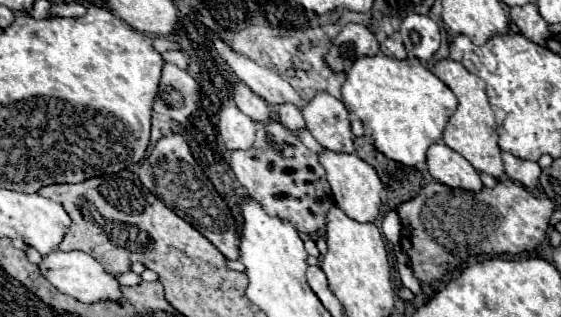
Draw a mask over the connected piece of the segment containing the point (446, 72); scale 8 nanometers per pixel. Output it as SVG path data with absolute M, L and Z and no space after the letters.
M442 60L436 62L434 66L434 74L454 92L454 96L458 98L458 108L454 112L454 116L448 120L446 130L444 130L444 144L448 148L452 148L454 152L462 154L480 174L490 174L496 180L504 178L504 164L502 164L502 150L498 146L498 132L496 132L496 120L494 120L494 112L488 104L488 96L486 96L486 84L470 74L460 62L454 60Z

